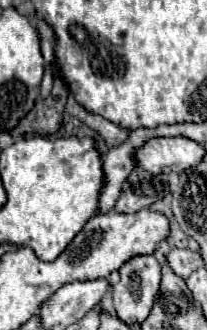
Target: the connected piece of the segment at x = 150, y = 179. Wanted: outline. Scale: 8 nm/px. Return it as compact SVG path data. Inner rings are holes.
M135 167L129 179L123 183L121 197L115 205L117 213L133 213L143 207L151 207L155 201L163 199L169 193L167 175L149 175Z

